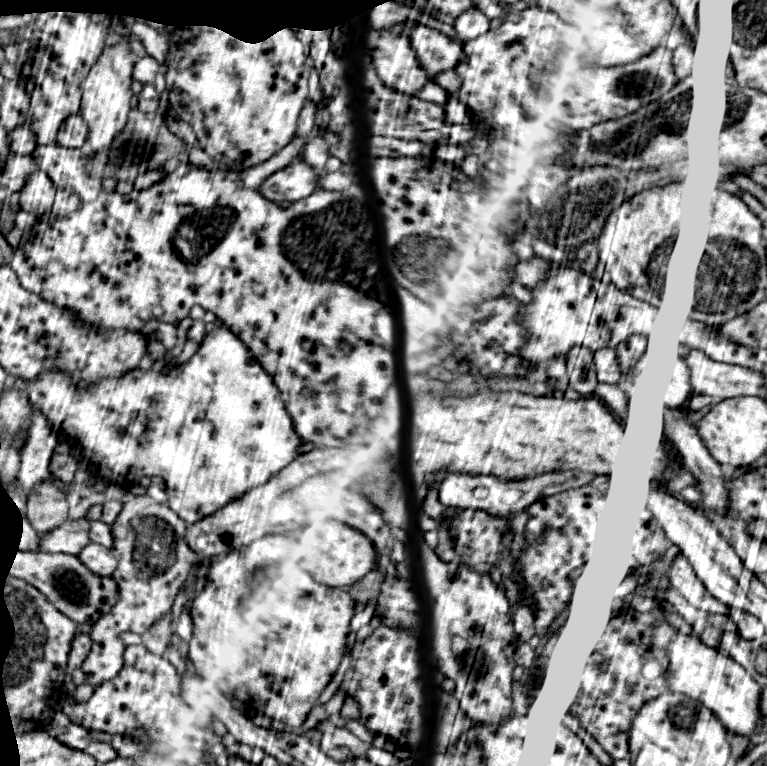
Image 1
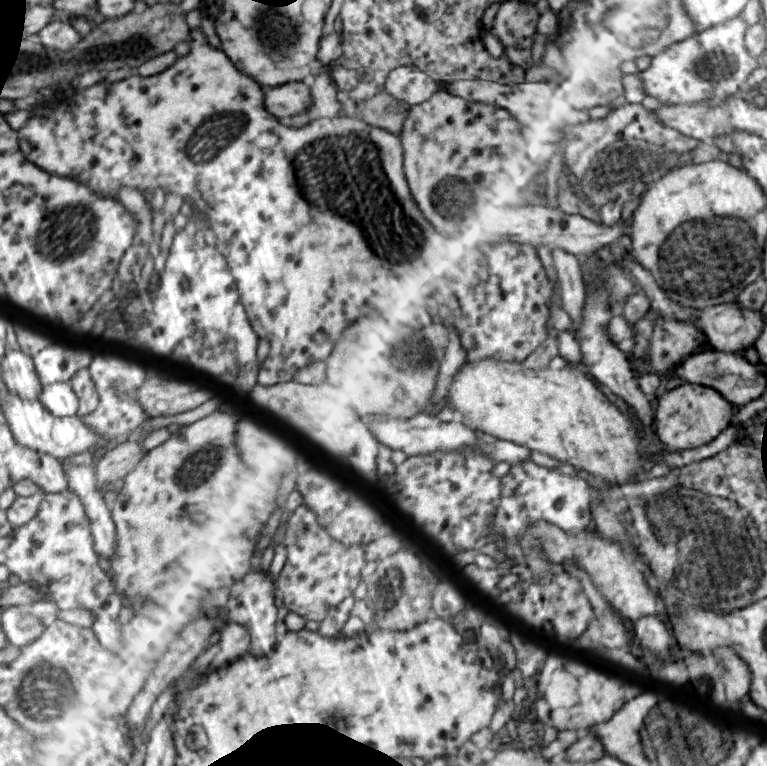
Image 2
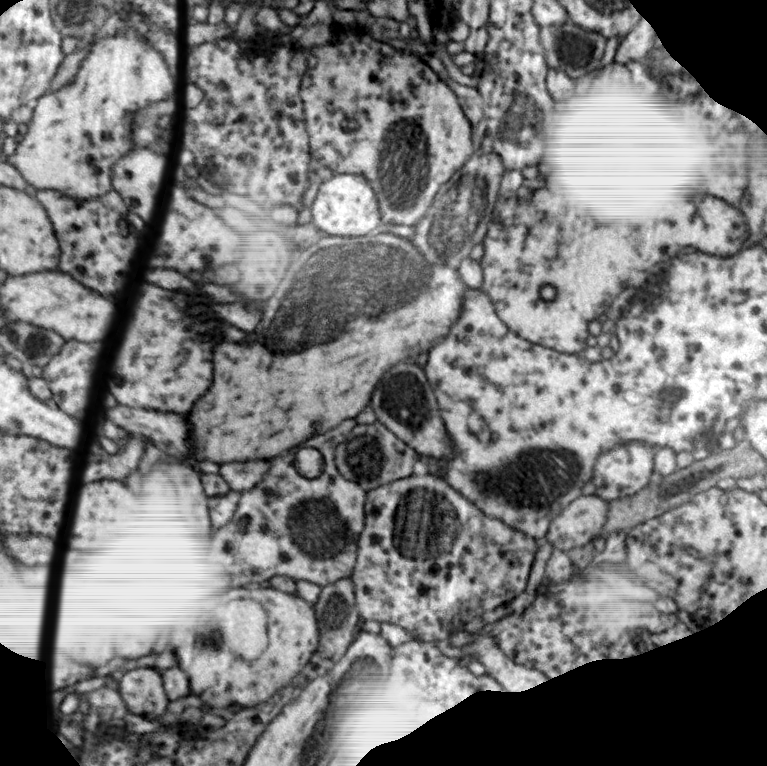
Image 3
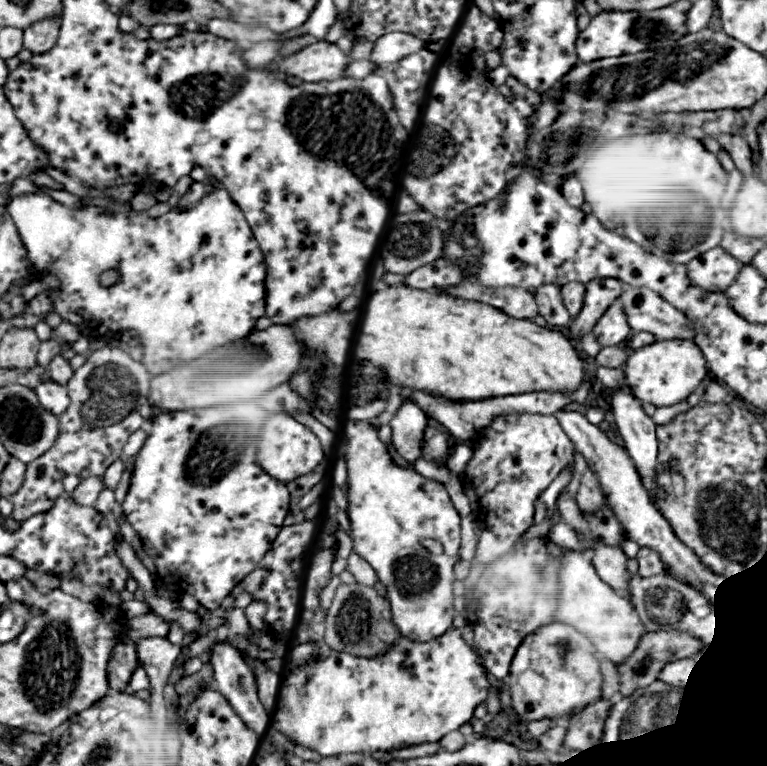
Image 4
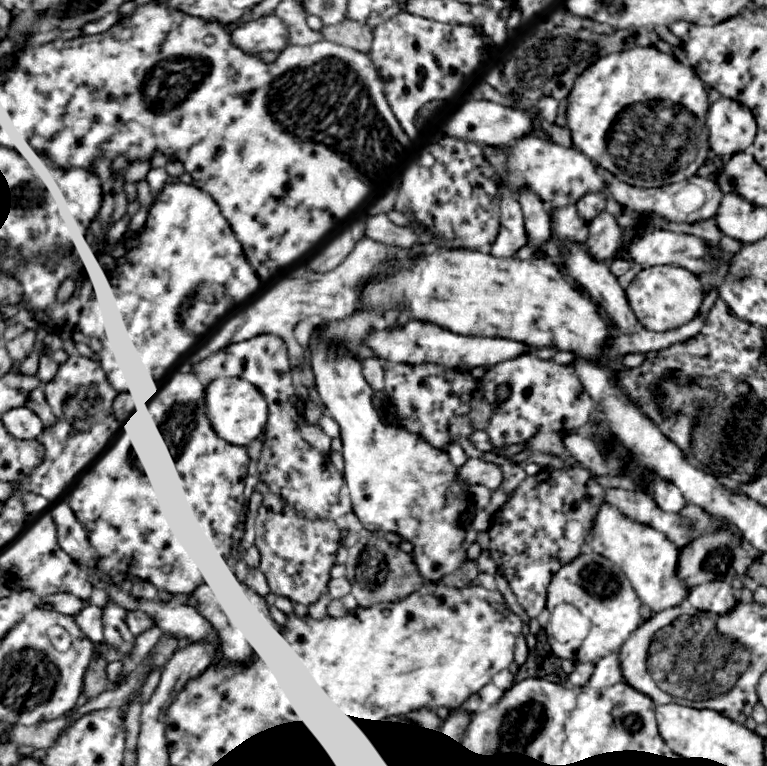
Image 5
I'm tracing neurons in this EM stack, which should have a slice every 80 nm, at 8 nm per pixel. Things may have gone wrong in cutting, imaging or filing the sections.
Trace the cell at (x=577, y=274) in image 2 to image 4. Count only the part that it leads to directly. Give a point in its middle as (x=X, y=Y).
(x=548, y=299)

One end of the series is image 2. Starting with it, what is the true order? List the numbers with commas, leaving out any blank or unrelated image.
2, 5, 1, 4, 3

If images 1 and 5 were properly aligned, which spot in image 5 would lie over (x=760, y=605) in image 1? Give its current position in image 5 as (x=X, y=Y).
(x=680, y=471)

